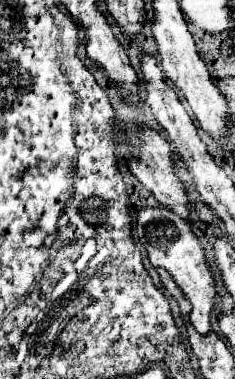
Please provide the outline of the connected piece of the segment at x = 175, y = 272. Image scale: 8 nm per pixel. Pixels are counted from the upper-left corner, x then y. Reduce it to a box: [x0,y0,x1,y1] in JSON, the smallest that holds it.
[137,208,219,334]

